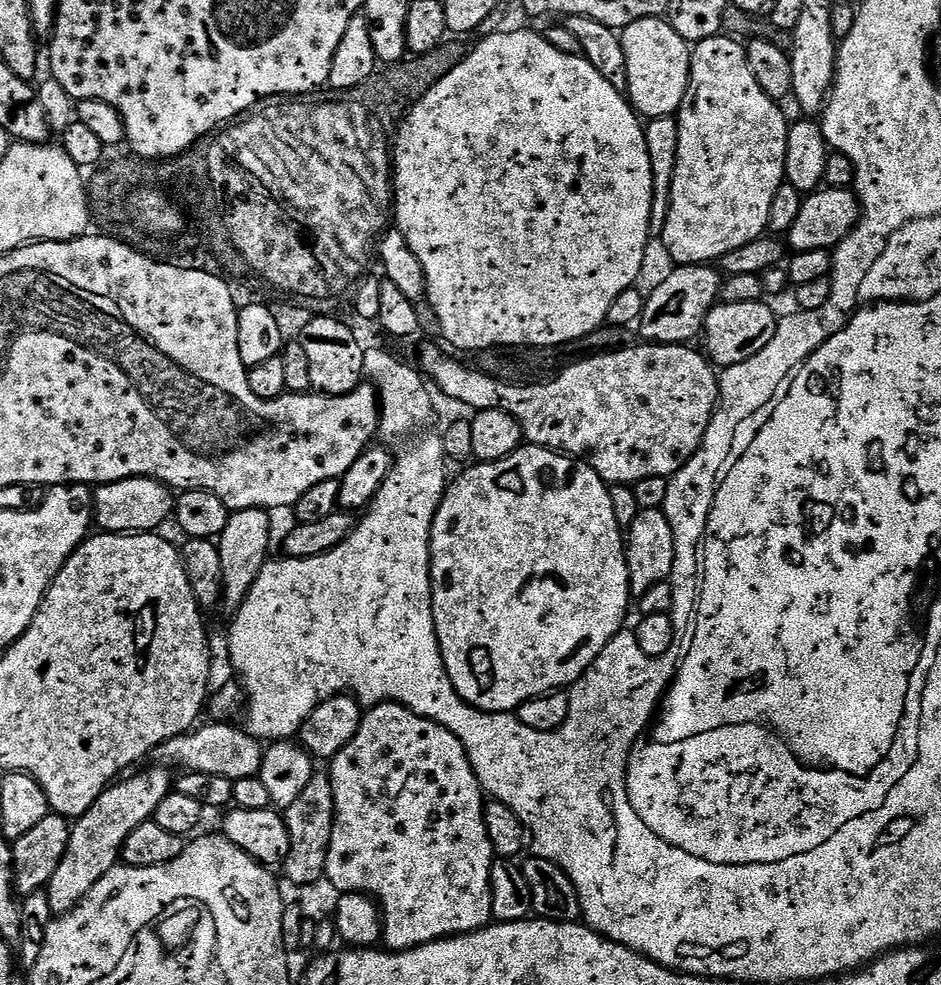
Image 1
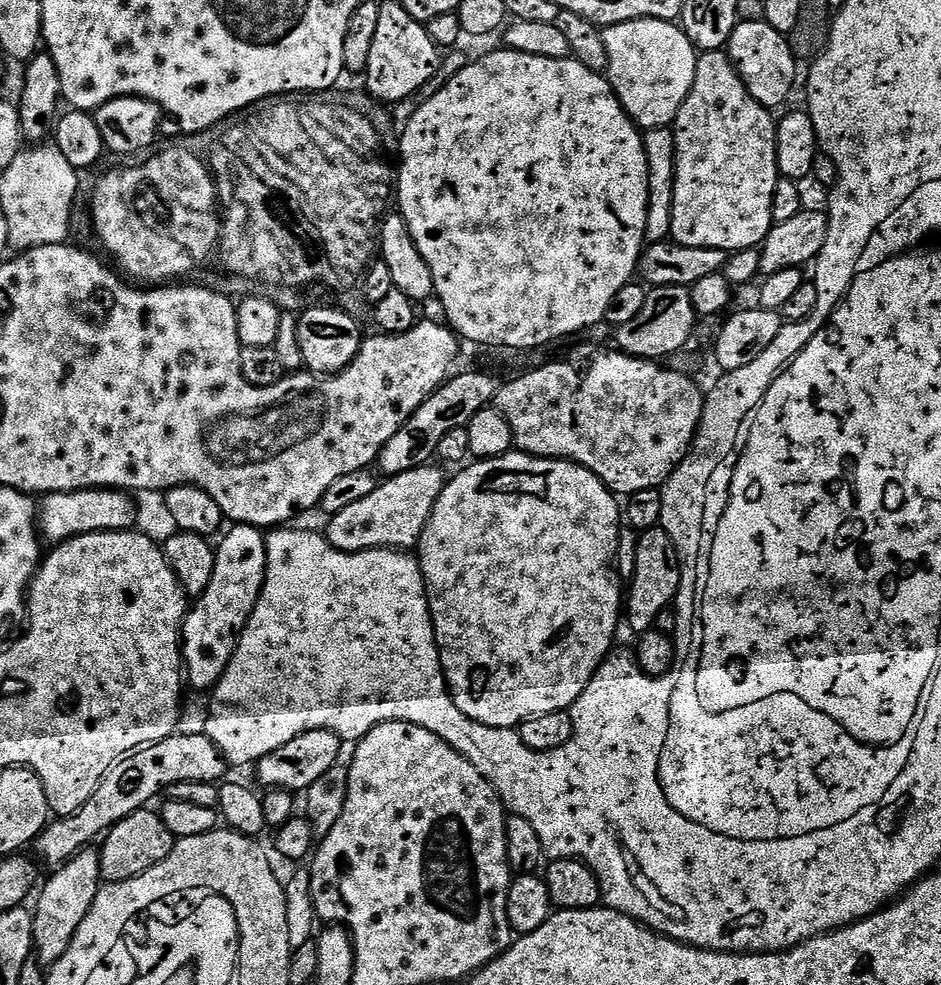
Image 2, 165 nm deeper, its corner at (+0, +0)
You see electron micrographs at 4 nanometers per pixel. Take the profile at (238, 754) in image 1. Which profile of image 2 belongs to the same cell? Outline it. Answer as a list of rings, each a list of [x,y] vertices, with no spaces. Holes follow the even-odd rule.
[[[173,734],[162,742],[149,744],[114,765],[104,776],[104,781],[94,790],[90,802],[82,806],[73,816],[61,816],[53,819],[48,827],[40,833],[35,841],[35,855],[55,870],[63,866],[67,860],[74,858],[83,848],[95,845],[122,818],[132,812],[141,811],[156,795],[167,793],[170,786],[178,782],[206,782],[216,784],[223,781],[230,771],[230,765],[214,746],[207,734],[200,736],[180,736]]]

